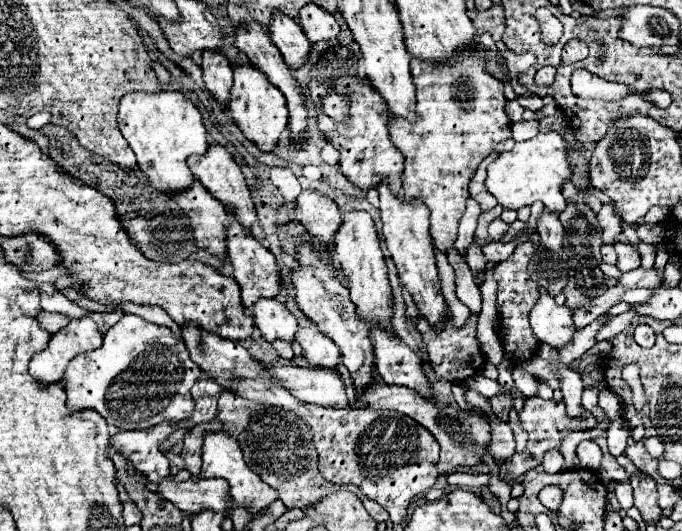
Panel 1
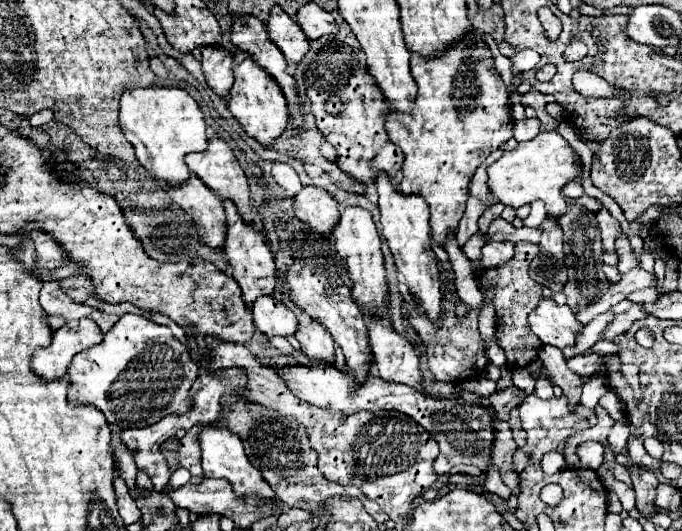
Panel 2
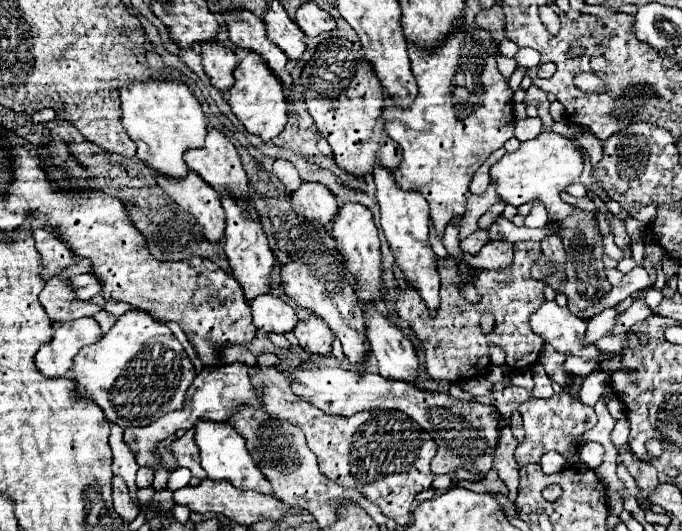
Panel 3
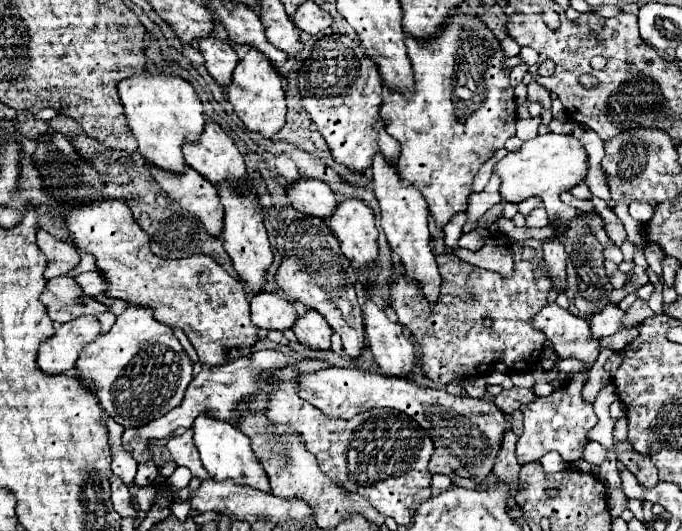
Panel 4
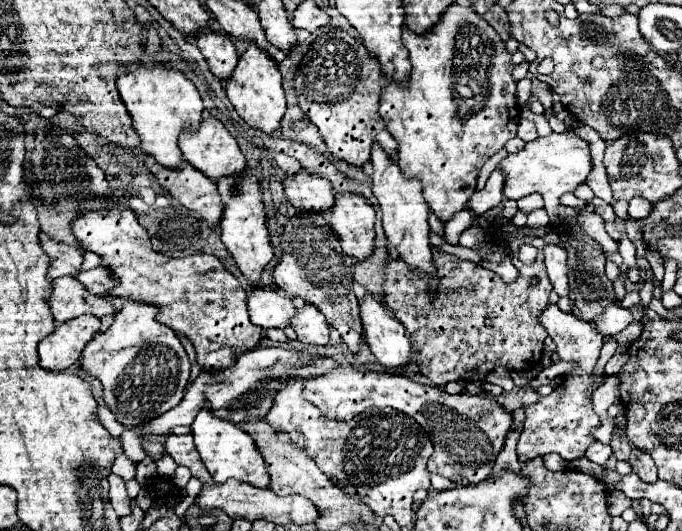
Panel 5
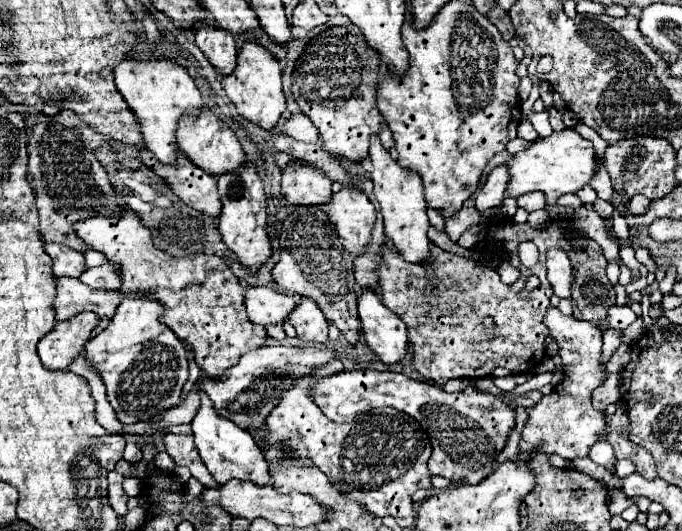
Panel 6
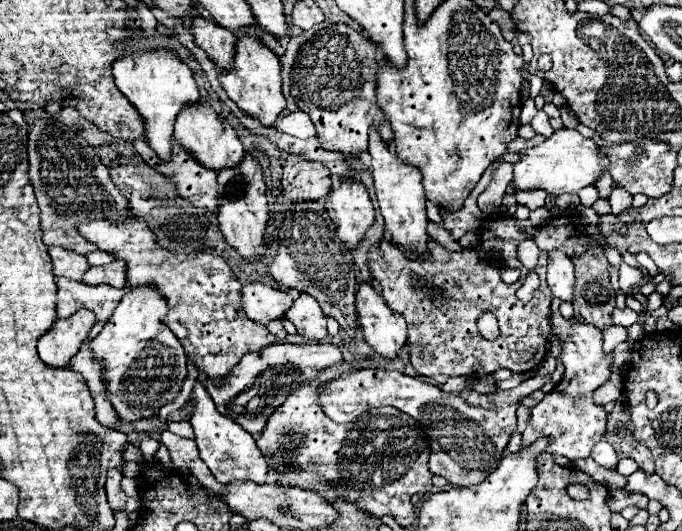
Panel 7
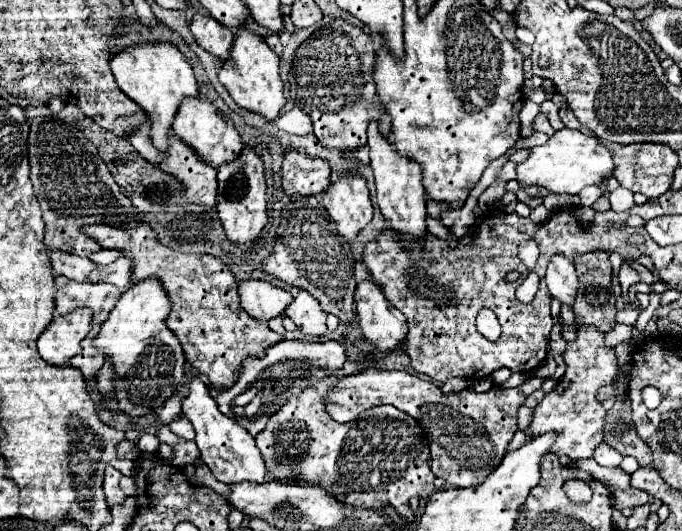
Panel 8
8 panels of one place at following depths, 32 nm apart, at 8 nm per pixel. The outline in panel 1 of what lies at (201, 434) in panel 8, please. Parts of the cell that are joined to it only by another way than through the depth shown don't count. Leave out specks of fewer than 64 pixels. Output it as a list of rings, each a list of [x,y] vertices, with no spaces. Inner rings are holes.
[[[212,432],[204,438],[200,478],[224,478],[230,484],[232,500],[236,504],[240,504],[242,508],[246,508],[250,514],[256,514],[256,512],[268,508],[274,500],[278,500],[278,492],[274,488],[268,488],[268,484],[264,484],[260,480],[260,476],[256,476],[256,472],[252,472],[244,464],[244,458],[240,456],[240,446],[236,444],[236,440],[232,440],[232,436],[224,434],[224,432],[216,432],[216,434]]]

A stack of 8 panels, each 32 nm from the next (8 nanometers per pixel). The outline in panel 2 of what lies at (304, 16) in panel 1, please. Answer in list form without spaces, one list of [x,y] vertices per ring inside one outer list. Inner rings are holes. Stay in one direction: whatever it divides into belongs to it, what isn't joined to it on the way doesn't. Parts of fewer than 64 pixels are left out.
[[[304,4],[300,8],[300,12],[296,14],[296,22],[300,24],[300,28],[304,30],[304,34],[310,40],[322,38],[322,36],[332,36],[338,32],[338,24],[334,20],[334,16],[330,12],[324,12],[324,8],[320,8],[318,4]]]

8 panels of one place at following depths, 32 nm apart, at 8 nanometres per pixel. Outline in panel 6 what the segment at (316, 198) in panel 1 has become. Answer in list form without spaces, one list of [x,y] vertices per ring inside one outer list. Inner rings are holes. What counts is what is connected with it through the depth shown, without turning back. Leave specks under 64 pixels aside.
[[[296,162],[282,174],[282,194],[294,206],[322,206],[332,198],[332,182],[320,170]]]

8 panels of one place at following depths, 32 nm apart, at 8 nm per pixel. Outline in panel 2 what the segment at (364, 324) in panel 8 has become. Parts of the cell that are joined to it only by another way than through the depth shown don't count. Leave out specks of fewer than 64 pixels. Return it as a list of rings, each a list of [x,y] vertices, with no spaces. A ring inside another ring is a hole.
[[[368,318],[366,324],[380,378],[426,392],[420,374],[420,358],[414,348],[390,326],[388,320]]]

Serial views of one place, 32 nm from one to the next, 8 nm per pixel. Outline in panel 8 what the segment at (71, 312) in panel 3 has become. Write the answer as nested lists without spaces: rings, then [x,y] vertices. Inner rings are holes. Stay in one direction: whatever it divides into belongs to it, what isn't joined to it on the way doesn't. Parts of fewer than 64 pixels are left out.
[[[54,276],[54,284],[56,284],[56,312],[62,314],[62,306],[68,306],[70,312],[78,304],[84,304],[94,312],[94,326],[108,318],[118,298],[122,296],[122,290],[112,284],[74,282],[64,276]]]

